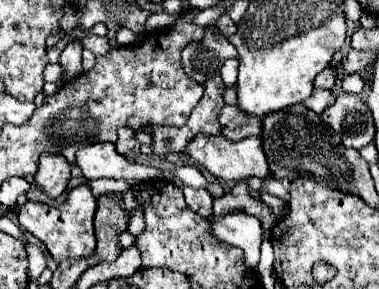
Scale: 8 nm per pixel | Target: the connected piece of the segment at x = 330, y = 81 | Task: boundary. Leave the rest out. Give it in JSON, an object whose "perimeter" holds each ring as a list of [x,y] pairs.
{"perimeter":[[[327,67],[323,73],[319,73],[315,77],[315,87],[329,87],[329,89],[333,89],[335,81],[337,81],[337,75],[333,73],[331,67]]]}

